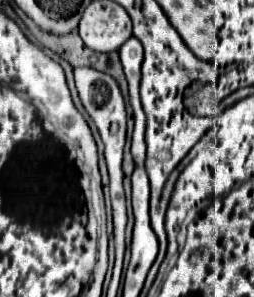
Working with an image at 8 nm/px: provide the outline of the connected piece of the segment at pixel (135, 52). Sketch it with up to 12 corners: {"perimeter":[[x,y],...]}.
{"perimeter":[[129,37],[119,49],[129,81],[135,125],[145,113],[140,99],[143,45]]}

